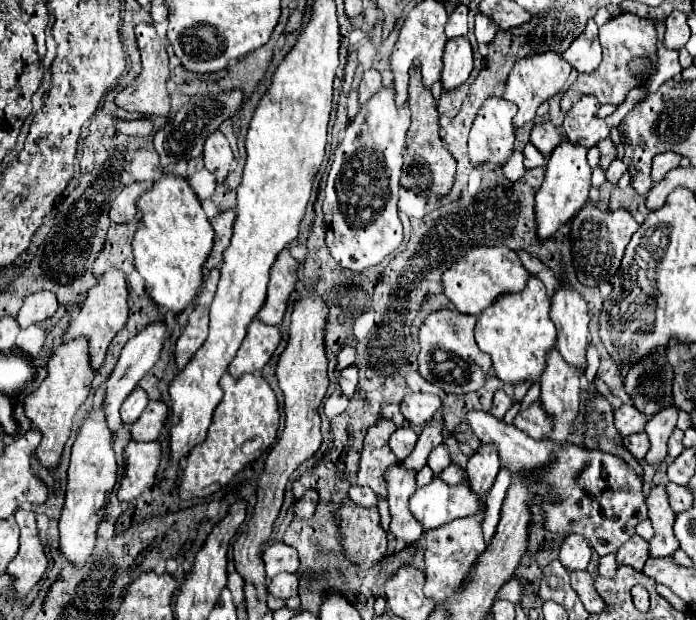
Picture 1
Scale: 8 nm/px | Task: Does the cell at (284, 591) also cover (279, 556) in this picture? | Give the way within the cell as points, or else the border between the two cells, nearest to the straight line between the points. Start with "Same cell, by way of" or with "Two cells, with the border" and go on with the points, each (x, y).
Two cells, with the border (272, 579), (276, 576), (279, 576), (282, 572), (297, 574)

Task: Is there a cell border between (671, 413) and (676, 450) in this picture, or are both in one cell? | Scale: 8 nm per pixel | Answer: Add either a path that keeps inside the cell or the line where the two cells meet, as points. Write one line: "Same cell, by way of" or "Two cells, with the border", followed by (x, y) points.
Two cells, with the border (668, 457), (667, 443), (670, 439), (670, 436), (672, 435), (672, 432), (674, 431), (674, 428), (677, 427)

